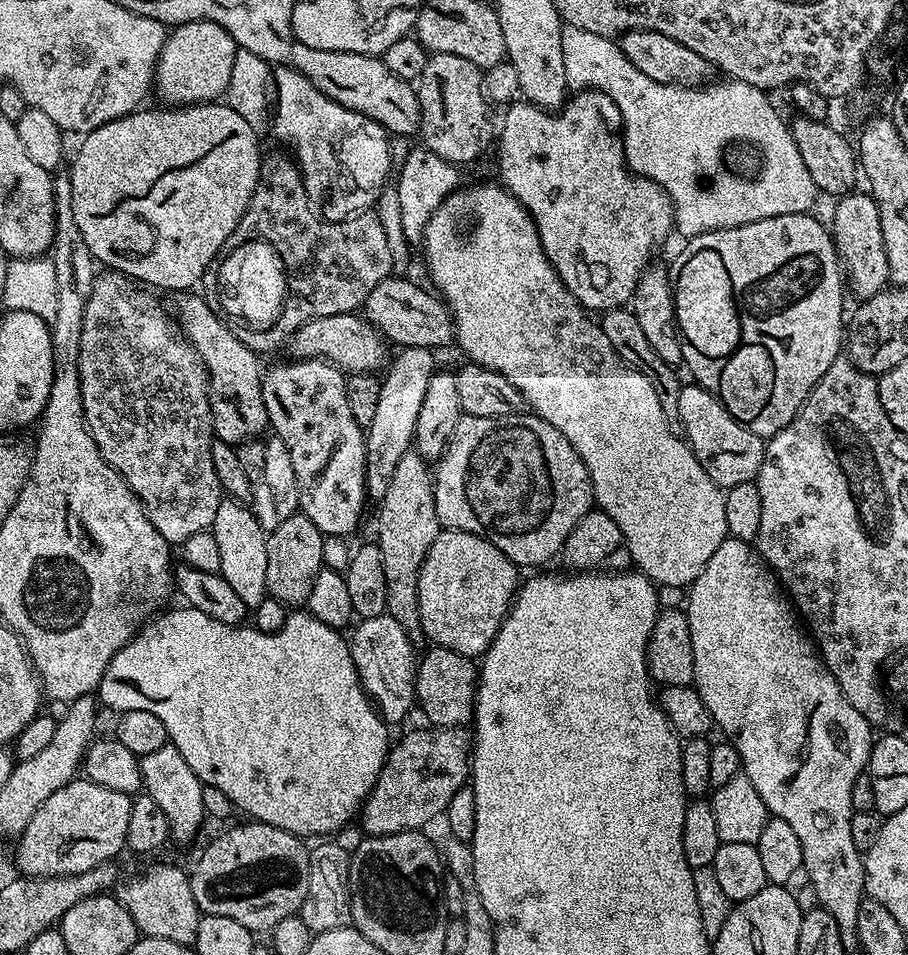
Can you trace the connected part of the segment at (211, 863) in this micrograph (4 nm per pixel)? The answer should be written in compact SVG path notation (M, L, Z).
M244 822L221 836L216 836L204 848L204 853L190 868L190 890L194 890L194 902L205 916L221 916L234 918L241 926L246 926L253 934L271 933L282 918L290 918L299 913L302 902L306 898L308 885L309 845L301 837L290 834L286 830L278 830L278 826L259 822Z

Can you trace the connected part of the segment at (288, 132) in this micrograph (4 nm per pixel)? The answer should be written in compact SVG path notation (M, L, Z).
M280 66L275 69L274 111L270 116L270 132L285 144L281 145L300 165L308 203L325 221L346 220L349 216L369 211L389 183L388 175L391 172L393 175L390 133L378 122L374 122L374 118L366 118L366 114L358 114L334 102L334 98L326 98L322 90L314 87L301 72L293 68Z

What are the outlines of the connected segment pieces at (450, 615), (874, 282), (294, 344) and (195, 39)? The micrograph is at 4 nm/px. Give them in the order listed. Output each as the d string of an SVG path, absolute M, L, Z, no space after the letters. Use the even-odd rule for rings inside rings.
M441 530L418 574L420 629L435 647L483 657L508 616L518 591L518 565L484 536Z
M853 190L835 201L830 231L851 295L853 292L856 298L869 300L889 287L890 262L886 260L886 242L882 242L882 218L878 206L867 191L860 191Z
M351 312L317 320L307 320L292 335L290 341L293 357L306 360L327 360L328 363L337 365L340 371L345 374L379 373L385 367L390 356L387 347L389 348L389 345L384 337L369 320L364 319L363 315Z
M195 20L189 24L177 24L165 38L162 54L156 63L154 92L157 92L164 99L161 101L168 106L187 106L219 101L227 93L230 70L234 70L234 58L237 51L234 38L230 38L228 31L212 20Z

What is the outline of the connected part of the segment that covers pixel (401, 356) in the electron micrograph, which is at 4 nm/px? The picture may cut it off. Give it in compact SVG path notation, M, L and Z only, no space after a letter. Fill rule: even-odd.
M400 348L397 353L397 356L395 353L391 357L390 363L383 373L378 390L378 406L374 409L374 418L366 425L364 491L367 499L373 500L373 502L384 499L386 486L390 482L390 478L394 478L394 470L398 467L398 462L402 462L402 458L413 447L416 439L418 409L421 408L422 398L426 395L426 386L430 386L430 378L438 368L435 358L432 357L435 356L433 349Z

